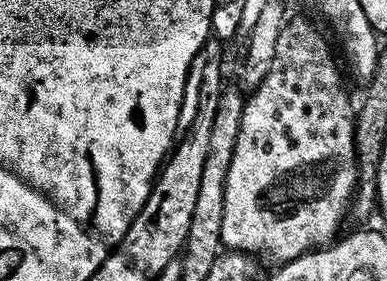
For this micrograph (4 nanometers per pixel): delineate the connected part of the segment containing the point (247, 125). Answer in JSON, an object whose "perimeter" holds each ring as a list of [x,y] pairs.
{"perimeter":[[[288,18],[284,22],[281,29],[281,37],[277,37],[277,53],[273,53],[273,65],[269,65],[269,73],[265,73],[265,81],[261,81],[261,85],[255,88],[253,94],[246,100],[241,113],[241,133],[237,133],[237,145],[233,148],[233,161],[229,161],[229,177],[225,181],[225,211],[221,216],[221,241],[224,248],[233,251],[246,251],[252,257],[260,257],[259,255],[268,255],[269,258],[275,259],[276,264],[288,263],[293,257],[301,257],[306,251],[314,251],[320,247],[326,247],[340,234],[339,226],[346,220],[349,215],[351,206],[351,197],[355,193],[355,179],[357,178],[357,161],[355,160],[355,119],[356,108],[352,105],[351,99],[347,96],[347,91],[343,88],[343,75],[339,72],[339,67],[335,64],[335,55],[331,52],[331,47],[327,44],[327,39],[310,23],[307,19],[291,19]]]}

